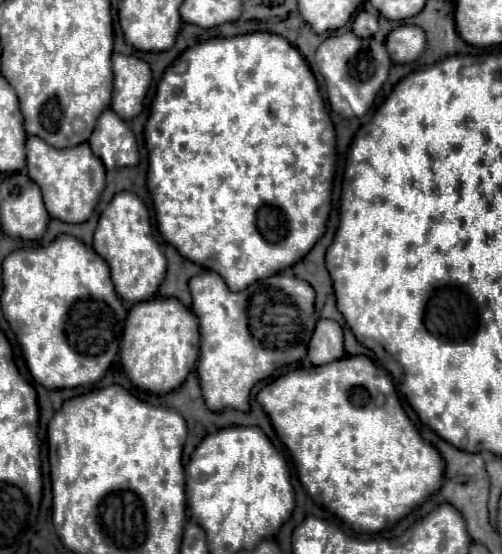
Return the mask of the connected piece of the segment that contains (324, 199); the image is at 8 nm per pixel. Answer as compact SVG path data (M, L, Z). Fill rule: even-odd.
M248 33L236 37L216 37L198 43L184 51L174 65L170 65L156 89L156 97L150 107L150 117L144 127L146 147L150 153L148 167L148 191L156 209L156 225L160 235L178 249L178 253L210 271L222 275L226 285L234 291L242 291L254 281L272 277L274 273L298 263L324 235L332 210L332 189L337 165L336 133L332 119L320 97L318 83L310 71L302 53L276 33Z

